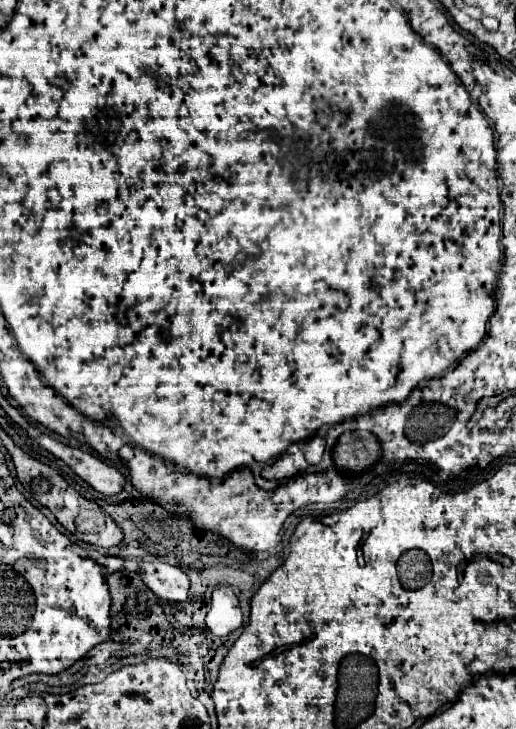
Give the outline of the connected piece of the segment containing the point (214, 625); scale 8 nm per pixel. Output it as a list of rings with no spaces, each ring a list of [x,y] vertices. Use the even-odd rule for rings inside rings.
[[[220,586],[212,592],[212,608],[206,614],[206,626],[216,636],[228,636],[242,626],[238,598],[230,586]]]

